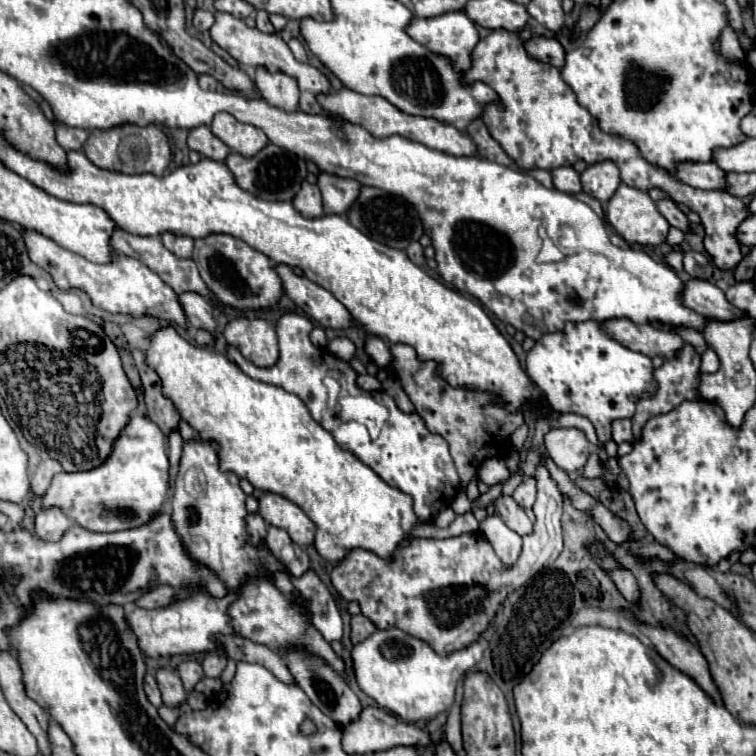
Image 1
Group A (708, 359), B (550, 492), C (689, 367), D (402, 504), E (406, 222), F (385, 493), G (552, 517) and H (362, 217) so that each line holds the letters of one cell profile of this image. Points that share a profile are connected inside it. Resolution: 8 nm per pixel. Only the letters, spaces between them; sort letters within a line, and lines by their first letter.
A
B G
C
D F
E H

